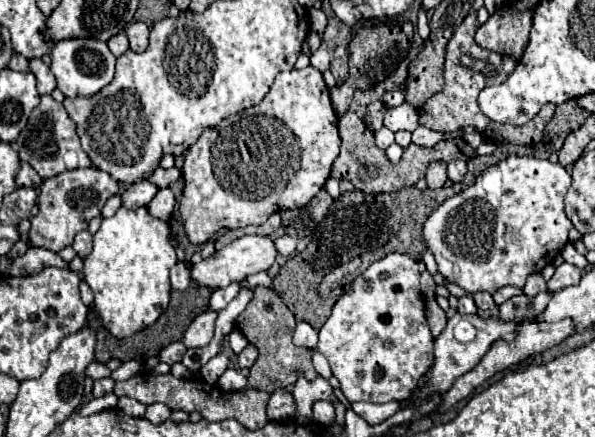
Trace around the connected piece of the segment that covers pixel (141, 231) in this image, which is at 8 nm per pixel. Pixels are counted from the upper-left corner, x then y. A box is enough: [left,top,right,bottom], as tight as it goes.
[84,208,176,338]

